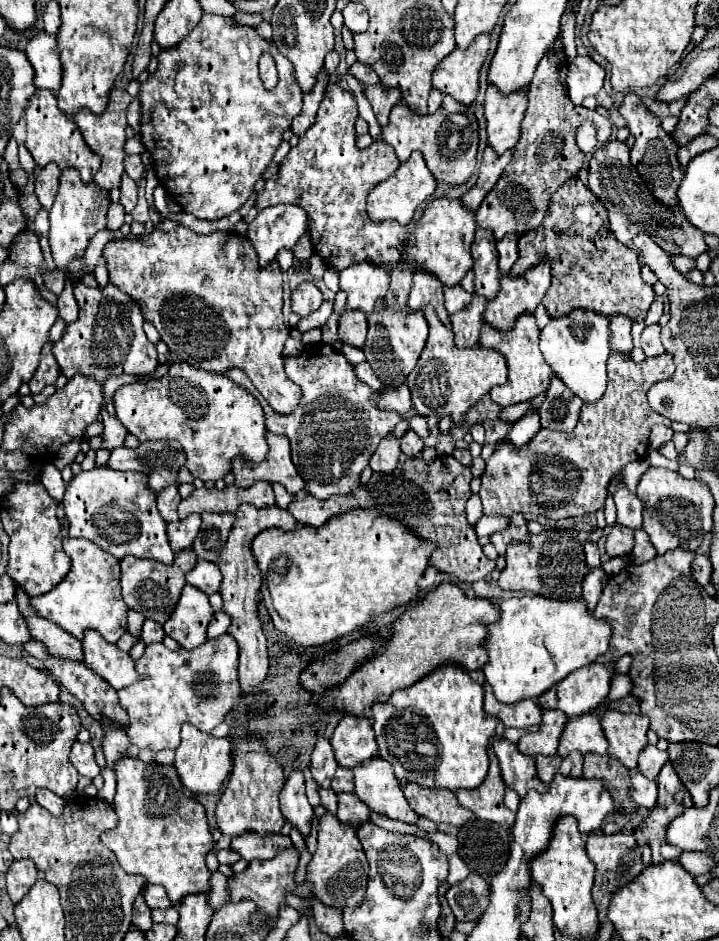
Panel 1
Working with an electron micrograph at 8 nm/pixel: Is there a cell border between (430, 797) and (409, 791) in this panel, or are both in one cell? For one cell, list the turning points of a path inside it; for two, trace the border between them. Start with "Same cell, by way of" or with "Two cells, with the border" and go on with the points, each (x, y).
Same cell, by way of (429, 795)

